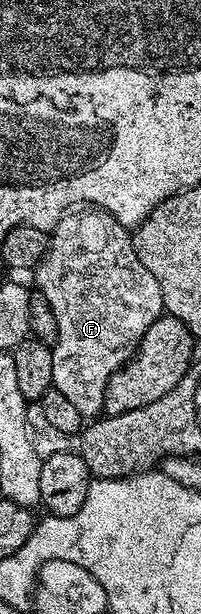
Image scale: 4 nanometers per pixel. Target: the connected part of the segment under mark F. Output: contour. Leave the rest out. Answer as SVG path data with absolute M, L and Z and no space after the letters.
M77 207L62 215L59 223L54 225L49 233L49 246L43 255L43 259L37 264L35 276L37 276L37 285L41 288L38 289L40 296L44 297L46 303L49 304L57 324L57 341L51 346L53 350L51 355L52 388L63 391L63 395L74 404L75 408L81 413L82 418L96 418L105 406L105 388L110 375L121 370L122 366L132 358L147 331L147 327L163 315L165 304L163 303L163 295L159 291L159 283L155 283L155 275L151 275L151 271L147 271L147 267L143 267L143 263L139 263L139 255L133 246L130 230L119 224L106 209L96 207Z

